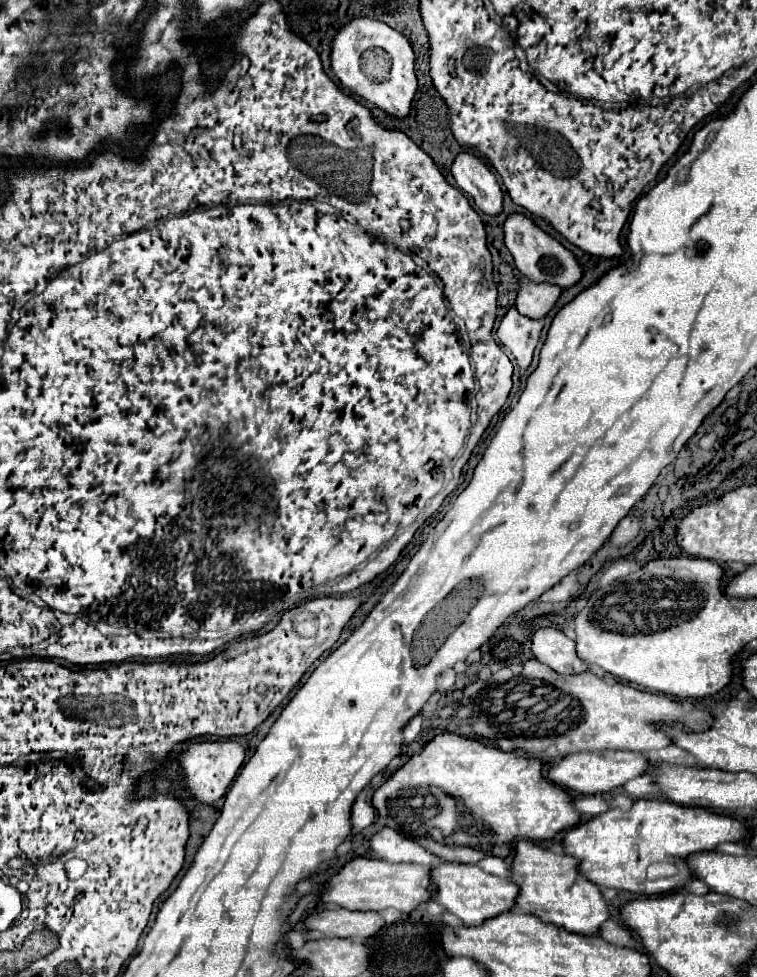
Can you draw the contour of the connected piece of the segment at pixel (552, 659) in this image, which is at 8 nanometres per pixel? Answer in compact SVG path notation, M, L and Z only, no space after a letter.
M539 628L533 634L531 650L539 662L547 664L559 674L583 674L589 670L587 664L577 656L575 642L561 630Z

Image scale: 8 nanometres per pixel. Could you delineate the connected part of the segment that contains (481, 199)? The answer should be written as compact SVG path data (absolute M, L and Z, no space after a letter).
M461 152L453 162L453 178L457 186L473 198L477 210L487 216L499 216L503 212L503 192L489 166L473 152Z

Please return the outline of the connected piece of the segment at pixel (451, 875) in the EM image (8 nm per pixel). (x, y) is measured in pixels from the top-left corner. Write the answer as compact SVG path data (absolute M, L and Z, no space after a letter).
M445 862L439 868L433 868L433 882L437 884L437 892L433 894L433 900L443 904L451 914L459 916L467 926L481 926L485 920L499 916L503 912L513 910L519 886L507 878L491 876L483 872L479 866L467 866L467 864L453 864Z

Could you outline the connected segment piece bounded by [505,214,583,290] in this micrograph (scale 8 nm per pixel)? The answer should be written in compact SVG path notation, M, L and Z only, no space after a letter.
M513 214L505 220L505 244L509 252L513 254L521 276L525 276L527 280L533 280L535 284L545 282L545 284L555 284L561 290L567 290L583 278L583 268L573 256L573 252L569 252L563 244L559 244L549 234L545 234L541 228L537 228L523 214Z

